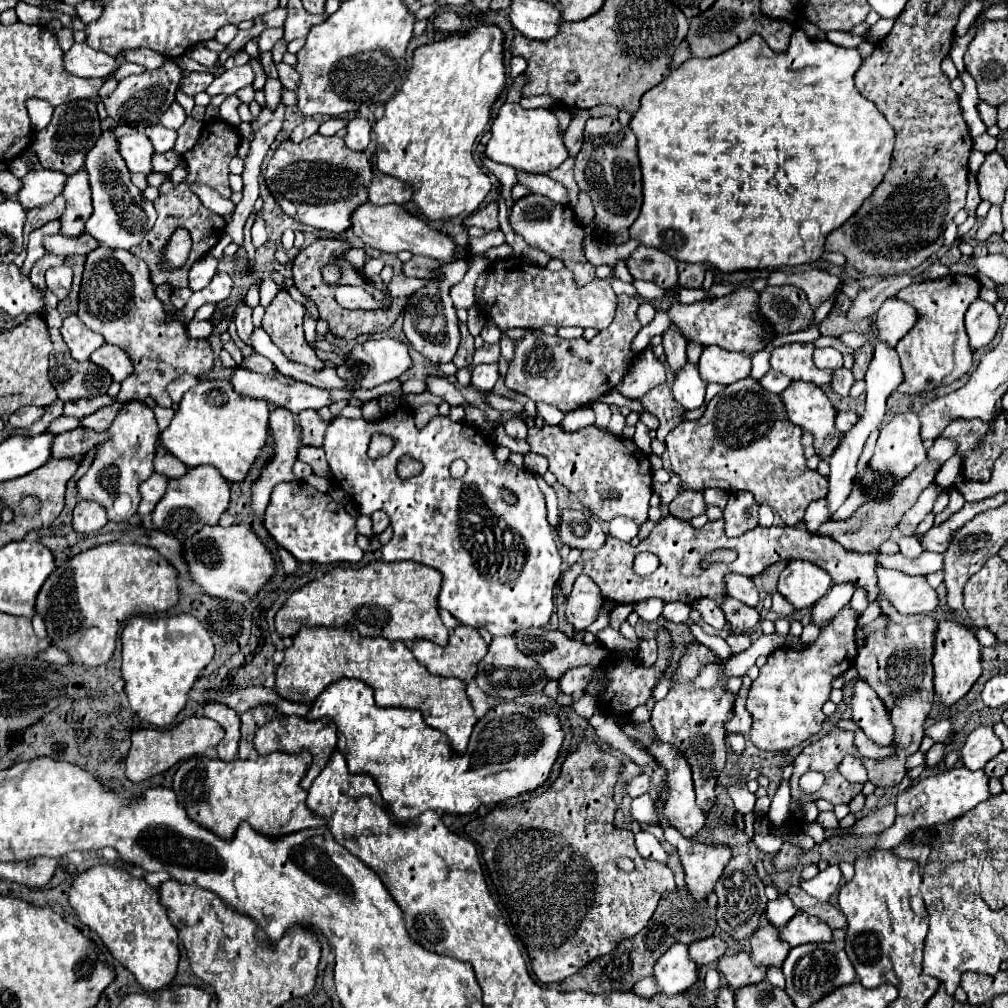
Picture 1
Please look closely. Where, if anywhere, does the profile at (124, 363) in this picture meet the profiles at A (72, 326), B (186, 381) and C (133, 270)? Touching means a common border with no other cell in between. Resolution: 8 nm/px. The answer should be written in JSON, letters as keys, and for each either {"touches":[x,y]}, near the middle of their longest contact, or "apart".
{"A":{"touches":[94,350]},"B":"apart","C":{"touches":[126,355]}}

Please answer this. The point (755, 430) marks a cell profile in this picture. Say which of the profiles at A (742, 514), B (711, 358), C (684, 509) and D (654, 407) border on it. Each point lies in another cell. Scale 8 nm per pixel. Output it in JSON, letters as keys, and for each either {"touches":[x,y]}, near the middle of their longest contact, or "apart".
{"A":{"touches":[750,493]},"B":{"touches":[736,381]},"C":{"touches":[693,489]},"D":{"touches":[670,431]}}

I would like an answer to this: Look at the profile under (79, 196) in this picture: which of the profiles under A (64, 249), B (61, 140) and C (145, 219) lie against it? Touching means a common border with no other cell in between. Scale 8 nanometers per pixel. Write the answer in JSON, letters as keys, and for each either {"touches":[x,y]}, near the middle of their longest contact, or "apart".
{"A":{"touches":[71,235]},"B":{"touches":[75,171]},"C":{"touches":[91,198]}}

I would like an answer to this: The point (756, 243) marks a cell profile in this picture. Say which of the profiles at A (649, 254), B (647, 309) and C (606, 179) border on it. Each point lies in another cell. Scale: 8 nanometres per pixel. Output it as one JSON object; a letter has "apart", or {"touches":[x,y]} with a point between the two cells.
{"A":{"touches":[660,251]},"B":"apart","C":{"touches":[640,174]}}

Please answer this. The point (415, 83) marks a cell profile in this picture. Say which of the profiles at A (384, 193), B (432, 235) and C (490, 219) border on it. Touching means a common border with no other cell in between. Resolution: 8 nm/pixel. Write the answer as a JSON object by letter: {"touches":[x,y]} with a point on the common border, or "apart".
{"A":{"touches":[402,181]},"B":{"touches":[425,220]},"C":{"touches":[471,213]}}

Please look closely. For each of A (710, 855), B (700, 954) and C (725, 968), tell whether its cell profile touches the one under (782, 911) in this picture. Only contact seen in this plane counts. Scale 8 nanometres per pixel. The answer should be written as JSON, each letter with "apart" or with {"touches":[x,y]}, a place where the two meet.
{"A":"apart","B":"apart","C":"apart"}

